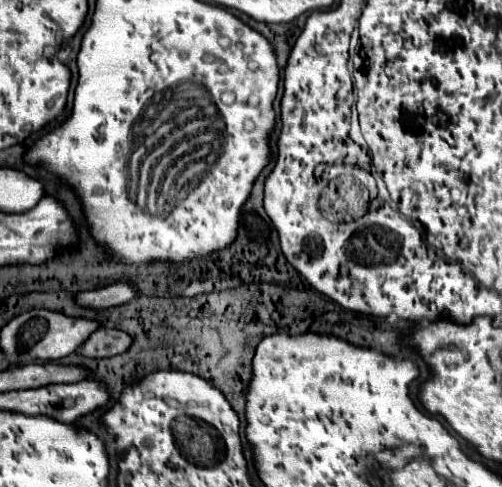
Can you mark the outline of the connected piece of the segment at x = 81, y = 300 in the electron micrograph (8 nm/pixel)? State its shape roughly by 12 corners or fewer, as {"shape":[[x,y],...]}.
{"shape":[[127,283],[79,293],[75,303],[89,309],[131,301],[137,295]]}

